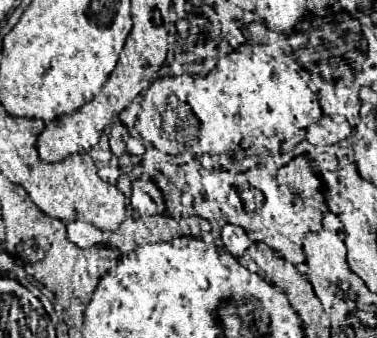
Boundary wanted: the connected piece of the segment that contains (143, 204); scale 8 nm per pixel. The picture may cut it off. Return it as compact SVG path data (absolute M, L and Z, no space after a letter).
M133 190L133 194L131 194L131 198L129 198L129 206L133 208L133 210L137 210L137 212L145 212L145 214L151 214L151 212L155 212L155 202L147 196L147 194L143 194L143 192L139 192L139 190Z

